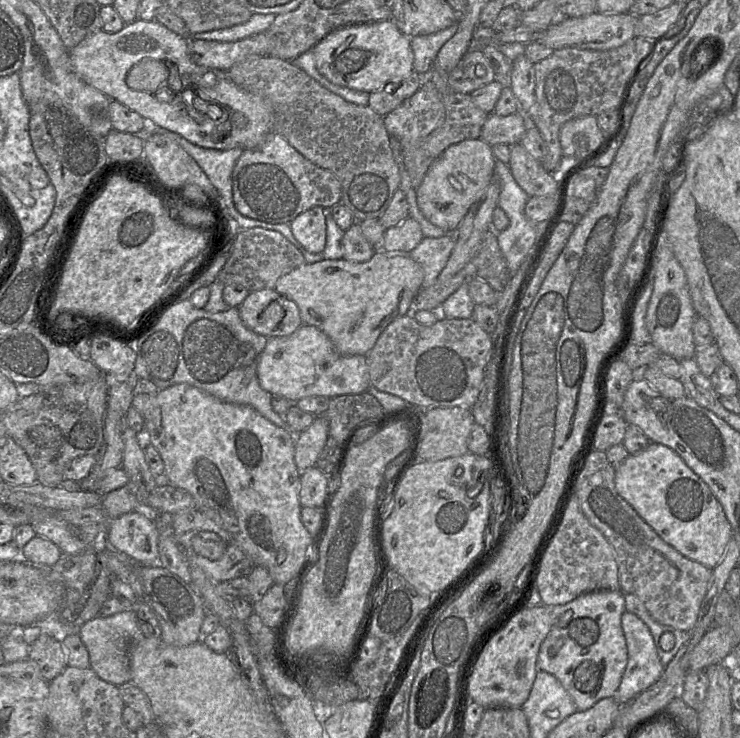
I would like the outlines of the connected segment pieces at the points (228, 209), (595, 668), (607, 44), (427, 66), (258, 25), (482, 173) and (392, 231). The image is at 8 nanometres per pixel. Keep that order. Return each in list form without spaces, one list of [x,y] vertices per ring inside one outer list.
[[[144,119],[144,128],[138,135],[142,135],[146,137],[152,134],[162,134],[170,138],[171,140],[175,141],[176,143],[178,143],[183,148],[183,150],[186,153],[188,153],[196,161],[199,167],[204,171],[204,173],[207,175],[207,177],[209,178],[213,186],[218,191],[217,200],[219,204],[221,205],[225,215],[229,219],[229,222],[233,228],[233,233],[232,233],[231,238],[234,238],[236,234],[240,231],[244,231],[244,230],[255,228],[255,227],[264,228],[267,230],[273,230],[273,231],[277,231],[281,233],[284,237],[287,238],[287,240],[289,240],[295,247],[297,247],[299,251],[303,254],[303,257],[306,263],[315,263],[315,262],[322,261],[324,259],[322,256],[322,253],[313,254],[303,248],[303,246],[293,236],[291,228],[290,228],[290,223],[270,224],[267,222],[262,222],[256,219],[245,217],[240,212],[237,211],[237,209],[234,206],[234,202],[233,202],[232,172],[233,172],[233,169],[234,169],[234,166],[237,160],[239,159],[239,157],[241,156],[243,152],[243,149],[233,148],[230,150],[216,150],[216,149],[203,148],[203,147],[197,146],[189,142],[188,140],[186,140],[179,134],[176,134],[164,128],[161,128],[157,126],[156,124],[154,124],[153,122],[151,122],[150,120]]]
[[[600,590],[582,594],[564,604],[550,608],[551,629],[544,639],[537,659],[537,671],[555,676],[572,698],[577,711],[584,711],[604,698],[614,697],[628,663],[628,651],[621,617],[626,611],[624,593]]]
[[[594,12],[590,15],[576,18],[566,18],[560,23],[551,25],[542,32],[542,37],[537,40],[545,46],[559,50],[566,47],[606,51],[622,46],[634,38],[634,29],[637,17],[628,13],[601,14]]]
[[[459,23],[434,34],[411,37],[411,47],[414,53],[413,69],[421,74],[428,74],[441,47],[457,32]]]
[[[252,14],[250,19],[242,24],[228,28],[199,32],[190,36],[190,39],[234,42],[255,34],[267,31],[272,25],[275,14]]]
[[[467,139],[449,146],[430,165],[417,189],[417,204],[427,220],[447,233],[455,233],[470,207],[495,179],[495,157],[482,139]]]
[[[408,217],[399,225],[388,228],[377,249],[387,253],[410,253],[423,240],[420,224]]]

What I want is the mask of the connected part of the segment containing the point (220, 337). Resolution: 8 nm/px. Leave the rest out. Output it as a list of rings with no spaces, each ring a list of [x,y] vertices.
[[[198,319],[191,323],[182,340],[182,352],[190,373],[201,382],[216,382],[235,367],[239,343],[223,325],[209,320]]]

